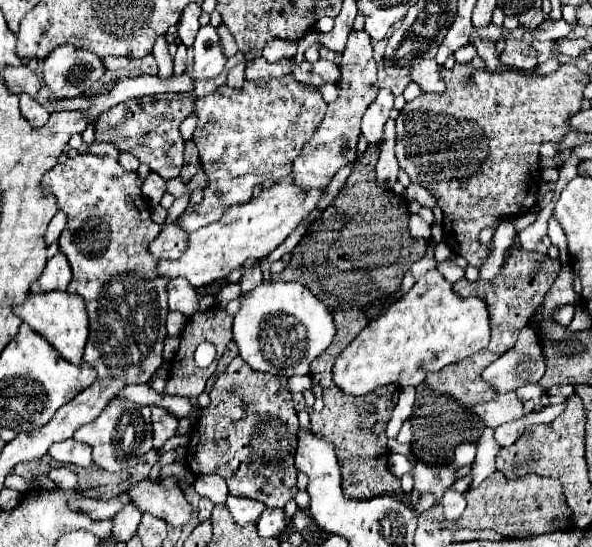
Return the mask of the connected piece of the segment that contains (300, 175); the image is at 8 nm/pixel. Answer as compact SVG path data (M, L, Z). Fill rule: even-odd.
M352 31L346 43L346 49L340 55L340 81L338 87L338 101L330 103L322 123L318 125L312 139L302 147L302 153L292 163L294 185L310 191L310 189L324 189L336 171L358 155L358 137L360 137L360 119L368 105L376 99L378 81L376 81L376 61L372 59L372 39L364 31Z

